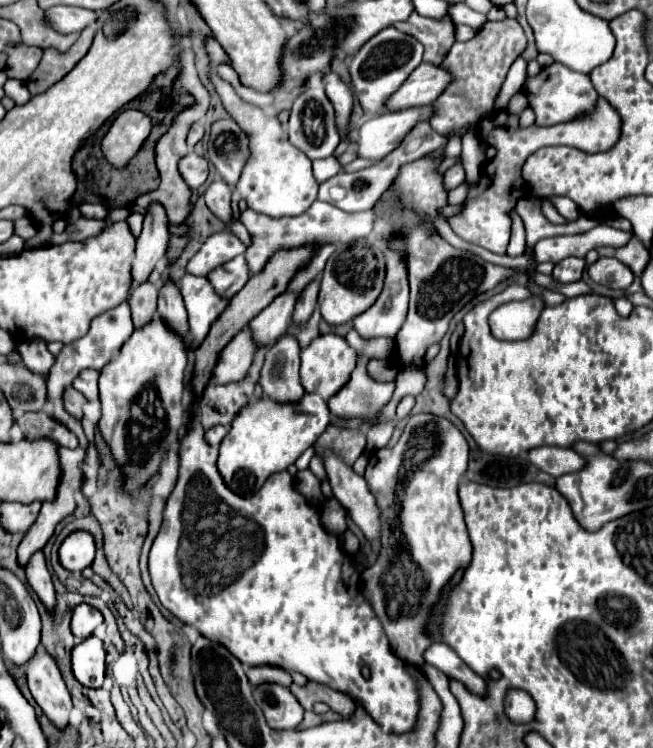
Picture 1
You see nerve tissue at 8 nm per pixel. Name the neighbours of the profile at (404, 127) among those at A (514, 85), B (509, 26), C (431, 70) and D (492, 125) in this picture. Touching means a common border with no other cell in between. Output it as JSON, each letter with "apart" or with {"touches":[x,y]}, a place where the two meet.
{"A":"apart","B":{"touches":[432,113]},"C":{"touches":[408,107]},"D":"apart"}

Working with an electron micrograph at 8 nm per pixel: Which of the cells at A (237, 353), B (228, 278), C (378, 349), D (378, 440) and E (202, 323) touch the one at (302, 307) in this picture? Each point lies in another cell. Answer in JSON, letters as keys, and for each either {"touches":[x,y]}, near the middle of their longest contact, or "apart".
{"A":"apart","B":"apart","C":"apart","D":"apart","E":"apart"}

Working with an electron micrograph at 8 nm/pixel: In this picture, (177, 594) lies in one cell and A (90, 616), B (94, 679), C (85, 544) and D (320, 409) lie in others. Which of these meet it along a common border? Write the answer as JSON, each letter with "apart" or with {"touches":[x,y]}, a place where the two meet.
{"A":"apart","B":"apart","C":"apart","D":{"touches":[231,489]}}

